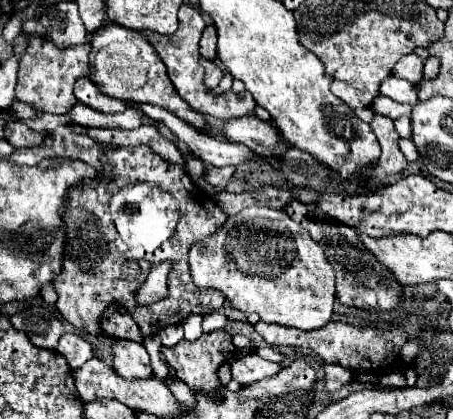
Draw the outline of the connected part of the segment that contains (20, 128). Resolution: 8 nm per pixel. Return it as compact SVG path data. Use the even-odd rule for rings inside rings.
M13 123L4 130L4 138L15 147L15 149L29 149L35 145L41 145L43 135L31 131L23 123Z

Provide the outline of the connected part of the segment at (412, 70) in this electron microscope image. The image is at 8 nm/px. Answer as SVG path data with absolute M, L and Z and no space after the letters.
M415 53L405 55L403 59L397 61L397 65L393 67L393 75L407 79L411 83L419 83L423 77L423 59L417 57Z

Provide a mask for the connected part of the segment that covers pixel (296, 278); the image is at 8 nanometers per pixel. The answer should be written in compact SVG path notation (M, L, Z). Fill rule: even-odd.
M247 207L241 213L229 217L225 227L209 239L195 243L189 251L191 277L197 287L219 289L231 307L243 311L245 315L257 313L267 323L277 323L285 327L295 327L301 331L313 331L325 327L333 315L335 303L335 273L327 261L323 249L313 241L309 231L295 223L285 211L275 211L269 207Z

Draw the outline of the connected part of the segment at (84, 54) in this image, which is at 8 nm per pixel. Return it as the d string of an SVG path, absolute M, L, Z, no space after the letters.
M41 37L29 39L29 51L25 51L25 59L21 59L19 67L19 83L17 83L17 99L47 113L69 113L77 103L73 95L73 85L79 77L89 75L89 43L81 47L71 47L69 51L57 51L53 43Z

